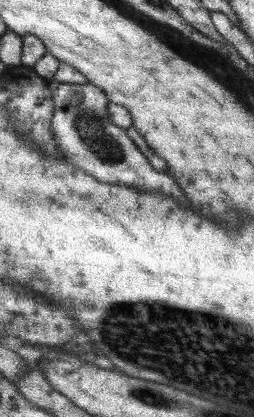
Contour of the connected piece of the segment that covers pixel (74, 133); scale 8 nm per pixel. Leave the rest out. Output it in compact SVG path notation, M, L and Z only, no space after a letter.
M55 80L50 81L48 86L53 94L54 108L51 132L59 152L65 154L73 164L101 182L125 184L139 191L161 191L165 195L185 200L169 176L149 166L147 158L127 135L126 129L113 124L109 116L109 99L101 88L89 82L73 84Z

